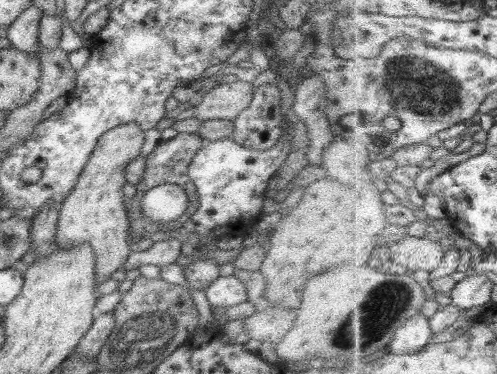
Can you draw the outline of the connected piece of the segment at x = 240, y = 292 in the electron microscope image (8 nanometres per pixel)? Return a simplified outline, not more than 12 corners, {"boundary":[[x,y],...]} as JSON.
{"boundary":[[219,276],[204,290],[211,306],[247,302],[235,276]]}

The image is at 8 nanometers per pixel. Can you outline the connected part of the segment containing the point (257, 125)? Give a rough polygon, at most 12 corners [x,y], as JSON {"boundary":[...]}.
{"boundary":[[274,83],[254,89],[229,137],[267,150],[284,117]]}

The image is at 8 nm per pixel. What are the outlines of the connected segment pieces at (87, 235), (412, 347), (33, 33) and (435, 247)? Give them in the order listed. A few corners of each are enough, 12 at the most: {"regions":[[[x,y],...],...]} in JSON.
{"regions":[[[143,131],[97,139],[60,204],[56,248],[89,244],[95,286],[130,254],[121,187]],[[422,313],[399,328],[385,353],[421,353],[433,335]],[[31,5],[6,27],[10,46],[27,54],[38,48],[41,10]],[[437,242],[395,244],[391,256],[415,271],[433,272],[443,260]]]}

